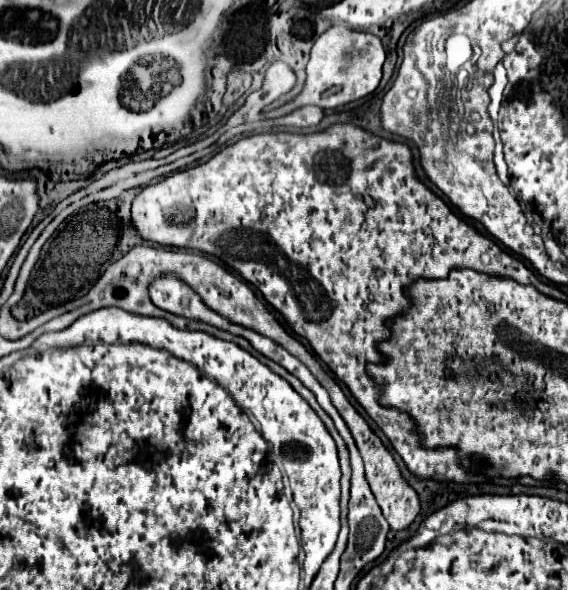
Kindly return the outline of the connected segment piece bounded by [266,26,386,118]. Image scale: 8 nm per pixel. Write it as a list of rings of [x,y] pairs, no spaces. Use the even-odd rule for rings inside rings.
[[[344,26],[328,28],[312,46],[310,60],[306,64],[306,82],[304,82],[302,92],[288,104],[284,104],[276,110],[270,110],[266,114],[266,118],[288,114],[306,104],[314,104],[320,108],[336,108],[346,102],[368,96],[380,84],[384,58],[386,58],[386,54],[384,54],[382,42],[374,34],[356,32],[356,30],[350,30]]]

